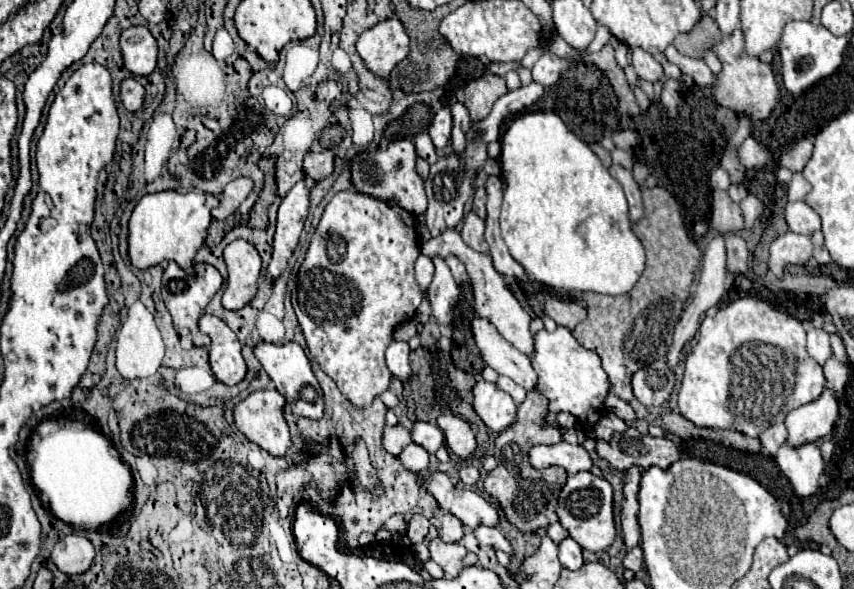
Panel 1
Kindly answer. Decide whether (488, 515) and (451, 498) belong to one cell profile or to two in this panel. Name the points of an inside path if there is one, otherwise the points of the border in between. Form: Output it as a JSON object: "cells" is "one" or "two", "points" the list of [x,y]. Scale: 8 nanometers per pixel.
{"cells":"one","points":[[468,502]]}

